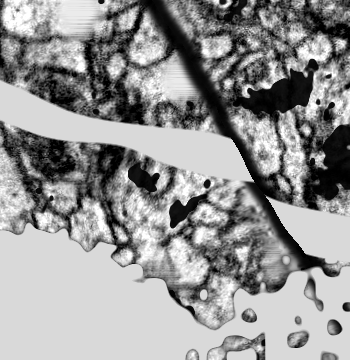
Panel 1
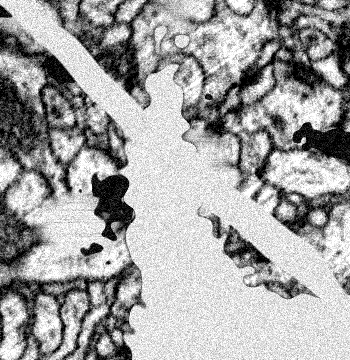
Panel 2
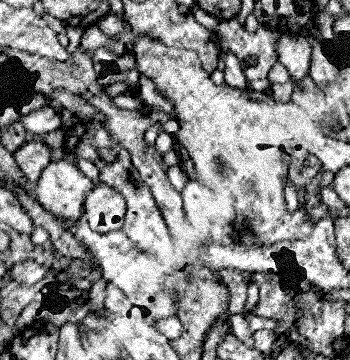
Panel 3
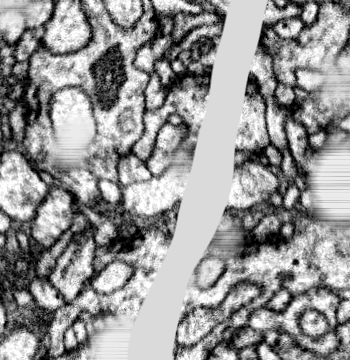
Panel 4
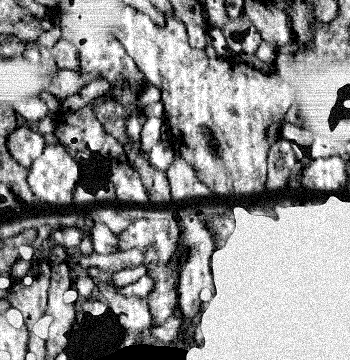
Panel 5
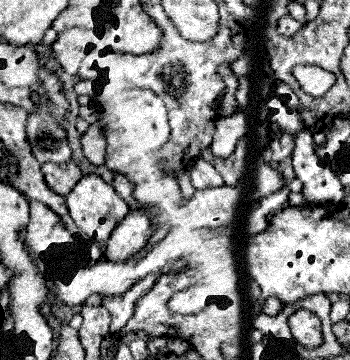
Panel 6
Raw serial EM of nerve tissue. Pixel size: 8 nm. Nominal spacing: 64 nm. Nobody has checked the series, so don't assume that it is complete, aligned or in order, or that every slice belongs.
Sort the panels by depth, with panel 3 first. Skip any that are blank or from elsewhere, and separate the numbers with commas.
3, 5, 2, 6, 4, 1

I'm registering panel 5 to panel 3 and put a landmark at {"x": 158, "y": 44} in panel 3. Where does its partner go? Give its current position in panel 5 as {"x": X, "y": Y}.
{"x": 144, "y": 20}

